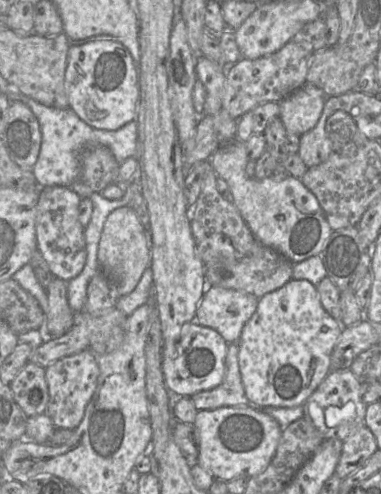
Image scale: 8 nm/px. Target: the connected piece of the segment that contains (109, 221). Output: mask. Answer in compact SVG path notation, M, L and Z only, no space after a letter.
M131 207L116 208L107 216L98 245L97 259L99 270L116 285L121 296L131 293L144 271L151 267L151 254L144 227Z

